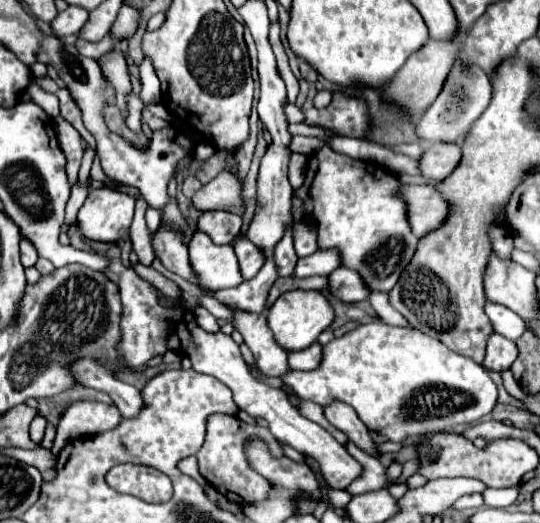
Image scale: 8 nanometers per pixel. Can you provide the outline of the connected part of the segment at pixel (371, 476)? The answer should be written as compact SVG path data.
M347 442L345 446L349 450L349 454L361 462L363 466L363 478L353 480L353 484L349 488L345 488L351 496L361 494L361 492L369 492L369 490L379 490L385 486L385 468L381 466L381 462L377 458L373 458L371 454L365 454L365 450L353 446L353 442Z

